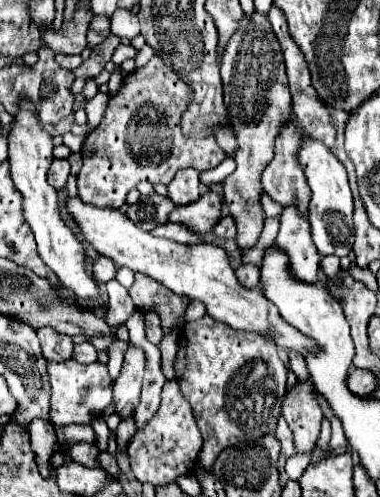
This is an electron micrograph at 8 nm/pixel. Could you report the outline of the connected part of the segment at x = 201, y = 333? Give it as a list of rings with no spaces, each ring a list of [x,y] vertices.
[[[203,315],[197,321],[185,323],[179,335],[175,377],[203,435],[199,453],[199,463],[203,467],[209,469],[219,451],[227,445],[235,445],[239,437],[259,437],[275,431],[287,391],[287,367],[273,341],[257,333],[235,331]]]

